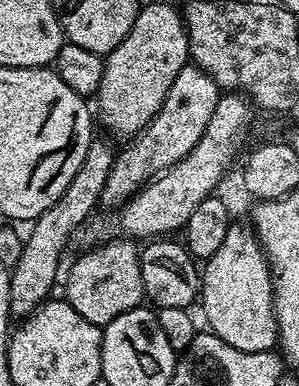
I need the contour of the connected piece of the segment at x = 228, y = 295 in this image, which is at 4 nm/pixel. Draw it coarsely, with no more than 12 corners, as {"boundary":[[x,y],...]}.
{"boundary":[[233,222],[202,267],[207,330],[246,353],[277,346],[272,268]]}

